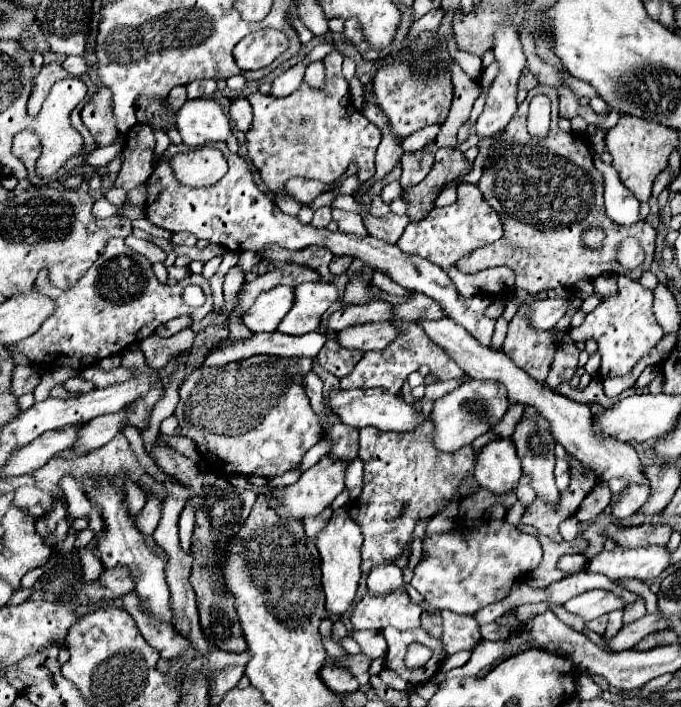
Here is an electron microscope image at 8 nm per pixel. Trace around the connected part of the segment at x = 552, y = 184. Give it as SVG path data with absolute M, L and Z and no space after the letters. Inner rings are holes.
M537 86L537 88L529 90L529 96L519 104L515 116L505 126L505 130L499 134L499 138L493 136L493 142L491 142L491 148L489 148L489 154L485 160L483 176L479 180L479 190L483 192L483 198L491 204L491 208L501 216L505 234L501 240L497 240L489 246L477 248L477 250L473 250L473 254L467 254L465 258L461 258L461 262L457 262L457 268L465 274L475 274L479 270L493 268L493 266L509 266L515 272L515 288L523 288L533 296L543 292L545 288L559 288L559 286L573 288L577 282L595 280L603 272L629 274L615 260L619 242L627 236L635 236L641 240L641 246L647 256L643 262L645 272L649 270L649 266L653 262L653 254L655 254L655 228L649 222L635 222L631 226L619 226L607 218L605 206L603 206L603 176L593 166L593 156L589 154L587 142L579 140L573 134L561 132L555 126L559 120L557 98L559 98L557 88L553 88L553 86ZM539 92L549 94L553 100L551 130L549 130L549 136L541 138L541 140L527 132L527 106L529 106L529 100ZM595 226L605 232L605 238L603 238L603 246L599 250L589 250L587 246L579 244L579 234L583 230L595 228Z

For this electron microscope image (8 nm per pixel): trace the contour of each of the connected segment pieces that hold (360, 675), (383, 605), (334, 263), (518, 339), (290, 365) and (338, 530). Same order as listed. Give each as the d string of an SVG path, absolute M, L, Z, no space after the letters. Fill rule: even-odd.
M363 654L357 656L349 656L345 662L339 662L341 666L349 666L351 674L359 680L359 684L367 684L369 682L369 666L371 666L371 658L365 658Z
M399 588L385 598L363 598L351 614L351 624L355 630L383 630L387 626L411 630L421 626L421 612L423 608L411 604L409 594Z
M335 256L329 264L329 270L331 274L343 274L351 266L351 262L353 262L351 256Z
M527 298L515 318L509 322L509 332L503 342L503 352L529 376L543 382L557 350L557 334L553 330L535 330L529 326L527 304L535 298Z
M253 356L225 366L201 366L193 370L179 388L179 404L175 418L179 420L181 436L195 442L199 454L207 460L207 466L219 474L243 474L243 476L263 476L275 478L299 466L303 454L315 446L323 428L319 416L313 412L309 398L303 392L301 376L311 370L311 358L299 358L295 364L289 358L279 356Z
M347 508L333 510L333 516L329 524L323 528L323 532L317 536L317 550L321 554L321 572L323 572L323 590L327 596L325 608L329 614L345 614L349 606L355 602L357 596L357 586L361 578L361 528L349 518Z

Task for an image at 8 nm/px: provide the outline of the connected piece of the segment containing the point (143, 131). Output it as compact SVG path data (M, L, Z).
M135 124L123 140L123 166L115 178L115 186L133 190L141 186L153 172L153 148L155 136L149 124Z

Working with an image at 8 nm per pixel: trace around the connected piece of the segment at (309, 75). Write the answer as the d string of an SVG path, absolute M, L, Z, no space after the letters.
M311 62L305 68L305 82L309 86L313 86L313 88L321 88L323 80L325 80L325 66L323 66L323 62Z

